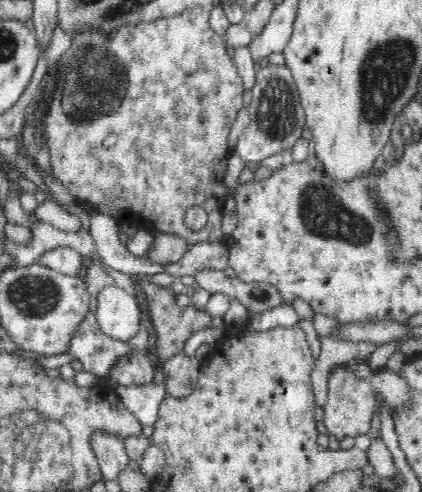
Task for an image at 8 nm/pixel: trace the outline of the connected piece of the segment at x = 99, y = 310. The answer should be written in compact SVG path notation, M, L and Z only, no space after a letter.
M116 284L105 286L98 293L95 317L106 336L122 343L142 327L138 302Z

